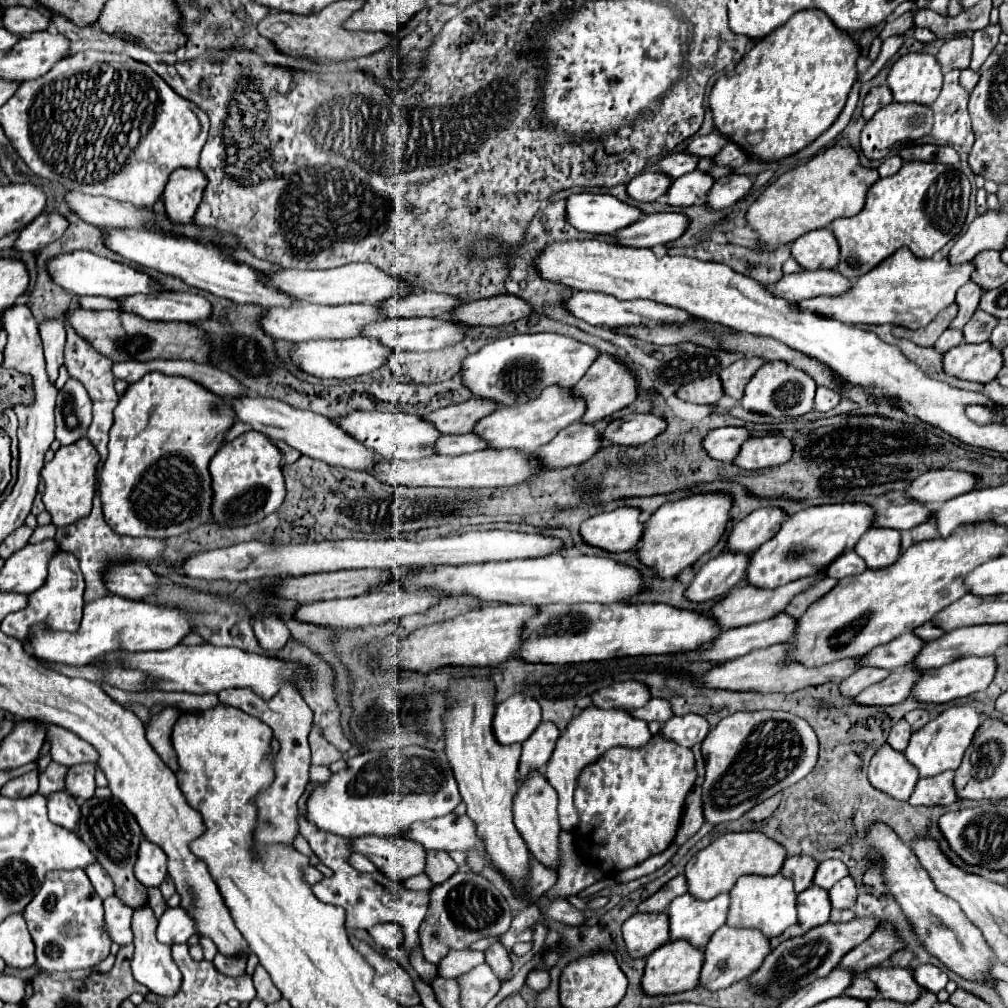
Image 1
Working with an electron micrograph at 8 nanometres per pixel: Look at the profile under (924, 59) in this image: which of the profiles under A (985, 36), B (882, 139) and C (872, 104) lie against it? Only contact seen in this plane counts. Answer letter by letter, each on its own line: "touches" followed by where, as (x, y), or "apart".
A: apart
B: touches (912, 102)
C: touches (891, 91)

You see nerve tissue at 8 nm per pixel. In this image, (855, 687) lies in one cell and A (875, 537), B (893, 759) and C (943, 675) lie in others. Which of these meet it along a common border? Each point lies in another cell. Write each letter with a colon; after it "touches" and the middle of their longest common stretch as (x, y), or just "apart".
A: apart
B: apart
C: apart

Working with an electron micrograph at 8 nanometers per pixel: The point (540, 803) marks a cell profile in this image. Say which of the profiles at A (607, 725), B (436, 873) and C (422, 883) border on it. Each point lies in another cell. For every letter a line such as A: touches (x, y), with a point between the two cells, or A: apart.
A: touches (556, 800)
B: apart
C: apart

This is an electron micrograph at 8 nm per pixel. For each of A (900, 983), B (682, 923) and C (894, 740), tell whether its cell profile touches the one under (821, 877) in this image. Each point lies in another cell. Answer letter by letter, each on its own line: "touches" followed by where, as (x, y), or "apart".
A: apart
B: apart
C: apart

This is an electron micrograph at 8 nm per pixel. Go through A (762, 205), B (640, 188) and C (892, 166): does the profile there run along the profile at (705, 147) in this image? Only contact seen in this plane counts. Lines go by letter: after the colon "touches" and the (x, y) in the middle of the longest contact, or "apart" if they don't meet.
A: apart
B: apart
C: apart

